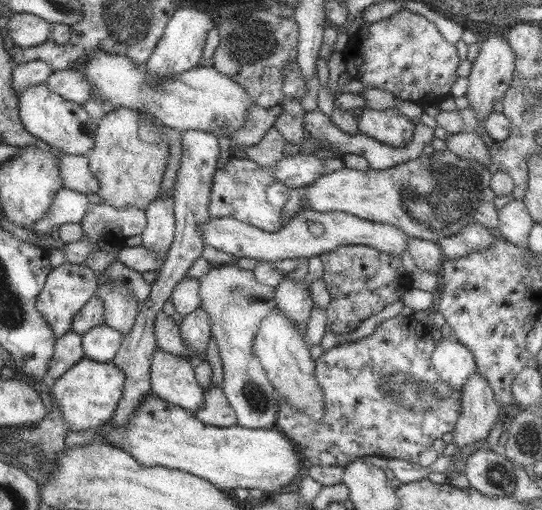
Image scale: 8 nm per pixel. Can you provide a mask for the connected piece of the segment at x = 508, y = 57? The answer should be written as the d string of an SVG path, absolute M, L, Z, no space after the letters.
M492 36L482 41L479 45L479 52L467 76L466 96L469 100L468 108L472 109L477 118L480 120L481 128L483 128L483 120L492 112L491 106L494 100L503 96L504 91L511 84L512 75L515 72L514 55L510 45L504 38L500 36Z

